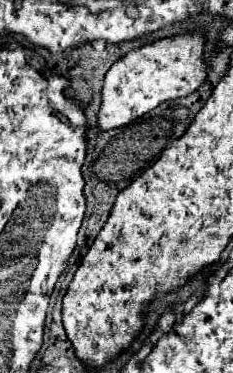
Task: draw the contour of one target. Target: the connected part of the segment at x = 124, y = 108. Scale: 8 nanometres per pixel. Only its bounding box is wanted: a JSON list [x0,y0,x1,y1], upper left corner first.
[99,30,209,130]

